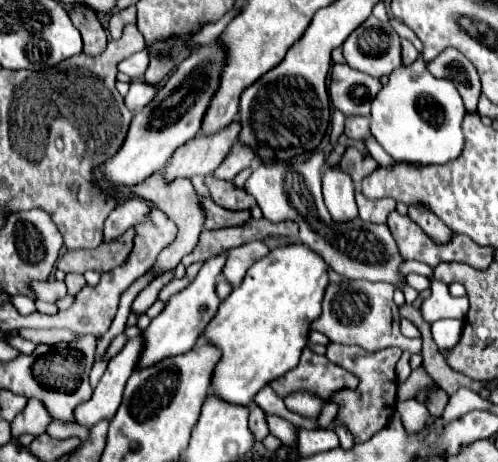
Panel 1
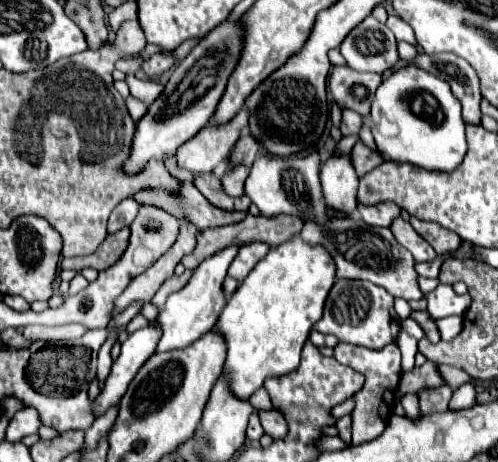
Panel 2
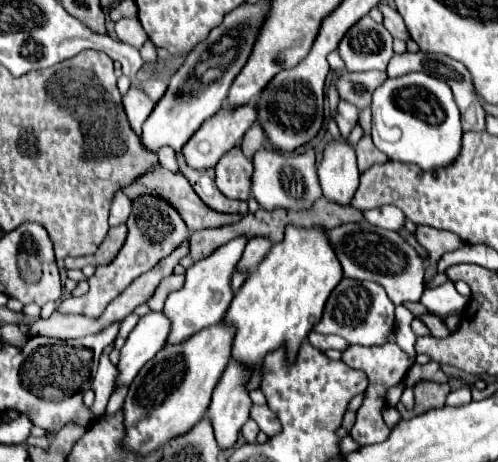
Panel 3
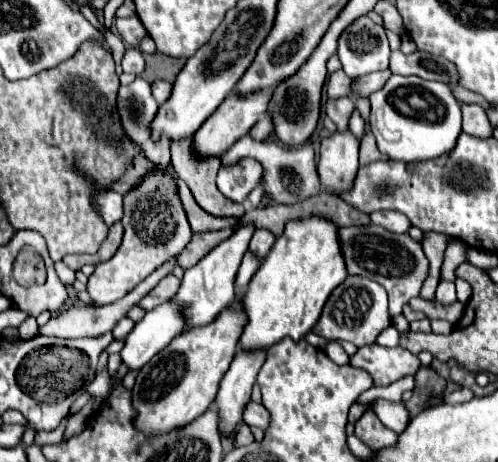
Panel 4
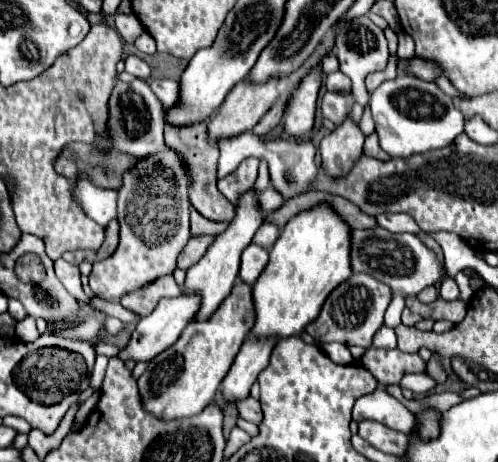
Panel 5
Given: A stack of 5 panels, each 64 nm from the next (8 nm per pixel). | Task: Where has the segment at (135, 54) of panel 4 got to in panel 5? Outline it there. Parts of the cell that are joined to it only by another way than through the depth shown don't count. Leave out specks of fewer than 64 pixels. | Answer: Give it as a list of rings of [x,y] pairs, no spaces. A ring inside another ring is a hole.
[[[130,56],[126,60],[126,72],[136,76],[136,78],[144,78],[144,80],[150,78],[150,66],[142,58],[138,58],[138,56]]]

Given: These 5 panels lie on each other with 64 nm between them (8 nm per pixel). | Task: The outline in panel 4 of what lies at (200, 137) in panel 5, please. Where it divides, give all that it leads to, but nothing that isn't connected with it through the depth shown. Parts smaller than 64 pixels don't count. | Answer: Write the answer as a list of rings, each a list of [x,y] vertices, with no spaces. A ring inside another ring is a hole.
[[[188,136],[184,140],[170,140],[170,154],[172,154],[172,164],[178,172],[178,176],[186,182],[186,186],[190,188],[194,200],[198,202],[198,206],[202,210],[206,210],[212,216],[232,216],[232,218],[242,218],[244,216],[244,206],[238,202],[228,200],[226,196],[220,194],[220,190],[216,188],[216,174],[218,174],[218,156],[208,156],[202,158],[196,156],[194,148],[192,148],[192,140],[194,136]]]

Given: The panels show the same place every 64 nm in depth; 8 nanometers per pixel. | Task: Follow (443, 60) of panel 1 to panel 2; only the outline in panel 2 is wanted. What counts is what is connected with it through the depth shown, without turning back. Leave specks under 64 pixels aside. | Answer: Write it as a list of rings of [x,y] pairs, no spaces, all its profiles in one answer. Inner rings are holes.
[[[440,54],[430,58],[414,58],[414,64],[418,68],[424,68],[426,72],[446,80],[452,88],[452,94],[462,104],[462,116],[466,124],[480,124],[482,112],[480,112],[480,84],[474,68],[454,56],[454,54]]]

